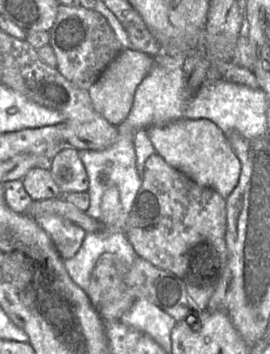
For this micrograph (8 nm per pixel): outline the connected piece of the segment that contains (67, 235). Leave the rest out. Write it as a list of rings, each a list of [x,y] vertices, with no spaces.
[[[42,214],[34,219],[48,233],[62,260],[77,253],[87,233],[82,227],[53,214]]]

